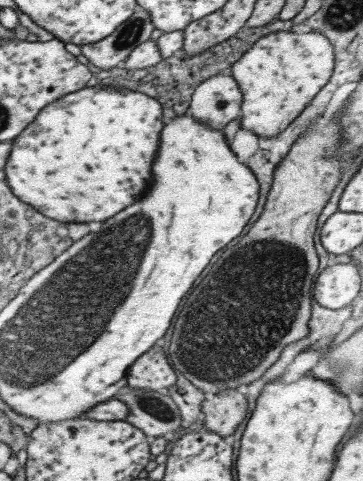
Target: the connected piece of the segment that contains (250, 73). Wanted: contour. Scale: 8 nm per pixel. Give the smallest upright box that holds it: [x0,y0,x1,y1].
[231,30,334,137]

